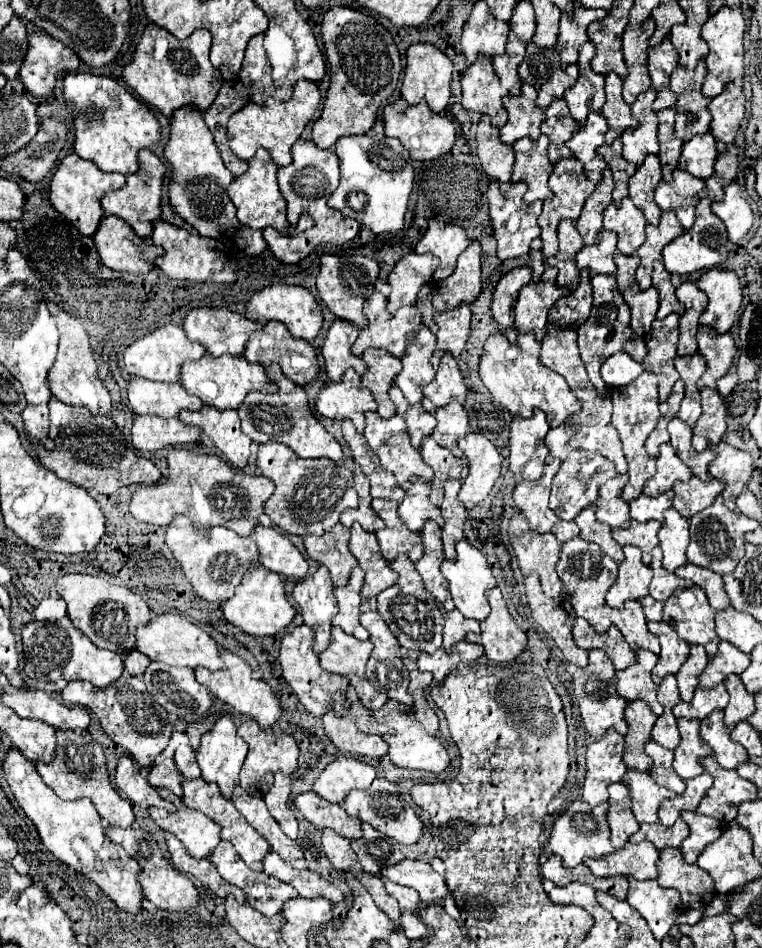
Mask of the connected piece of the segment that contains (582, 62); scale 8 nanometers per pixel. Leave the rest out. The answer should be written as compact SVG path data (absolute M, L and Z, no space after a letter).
M588 41L578 51L578 69L580 77L578 81L564 91L564 101L568 103L568 109L572 117L584 125L584 119L590 111L600 111L604 105L604 77L596 75L590 69L590 61L594 57L594 45Z

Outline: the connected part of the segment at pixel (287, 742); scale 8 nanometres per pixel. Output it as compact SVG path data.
M248 719L246 723L242 723L238 727L238 735L248 743L250 751L248 751L248 757L242 765L242 771L240 771L240 787L246 789L250 795L256 795L256 797L264 797L268 793L268 789L272 787L272 779L274 779L274 773L276 771L282 771L286 775L292 775L298 767L298 745L294 741L292 735L286 735L284 731L280 729L274 729L274 731L264 731L258 727L256 721Z

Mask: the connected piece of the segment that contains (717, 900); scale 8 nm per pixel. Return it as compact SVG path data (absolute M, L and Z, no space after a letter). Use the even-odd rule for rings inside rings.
M716 895L716 897L712 899L712 903L704 909L702 919L704 919L704 917L714 917L714 915L720 915L720 913L724 913L724 911L728 911L728 899L726 899L724 895Z

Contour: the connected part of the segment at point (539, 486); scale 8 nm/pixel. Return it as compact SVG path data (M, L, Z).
M546 457L544 477L538 481L520 481L514 489L514 501L516 507L528 517L532 531L536 533L548 533L552 525L558 521L556 513L548 507L548 495L550 495L550 483L556 471L560 469L560 459Z

